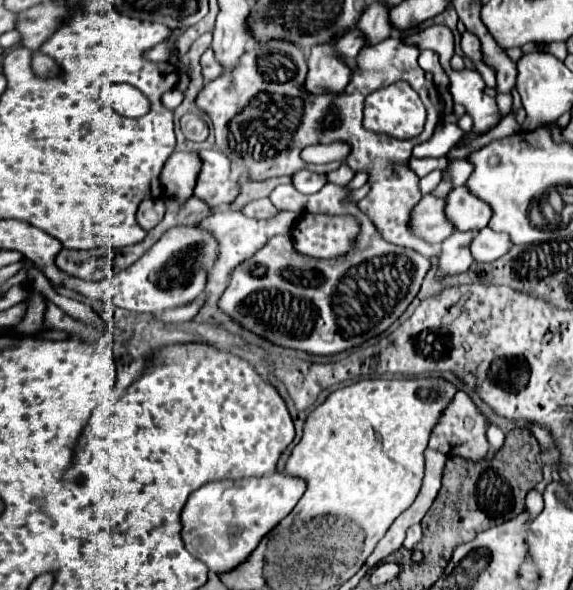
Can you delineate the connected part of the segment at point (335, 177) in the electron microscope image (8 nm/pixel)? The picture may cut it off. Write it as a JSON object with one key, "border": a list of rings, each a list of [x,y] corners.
{"border":[[[341,164],[337,170],[333,170],[333,172],[327,174],[327,180],[333,182],[333,184],[339,184],[339,186],[345,186],[353,176],[355,174],[351,172],[350,167],[347,164]]]}

